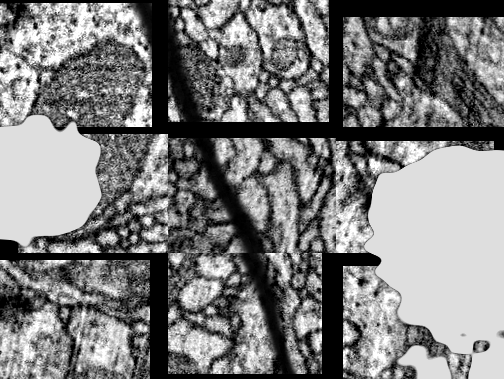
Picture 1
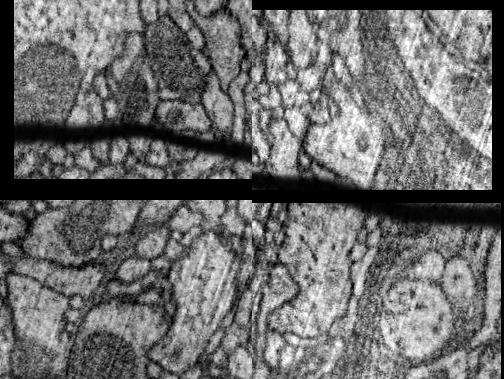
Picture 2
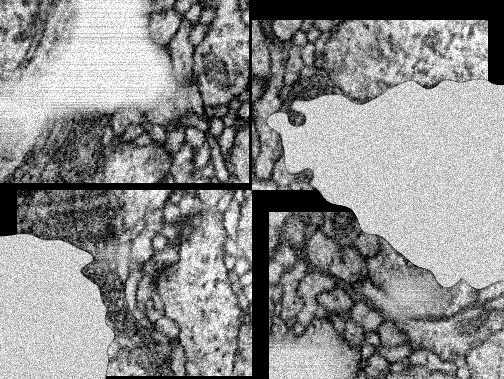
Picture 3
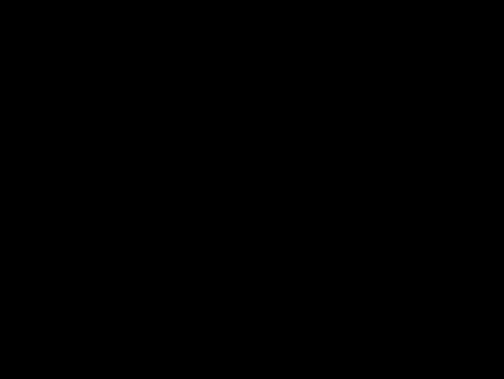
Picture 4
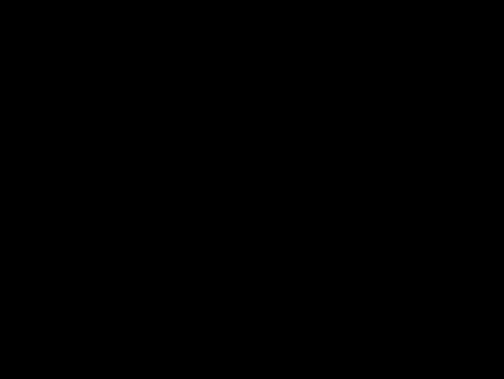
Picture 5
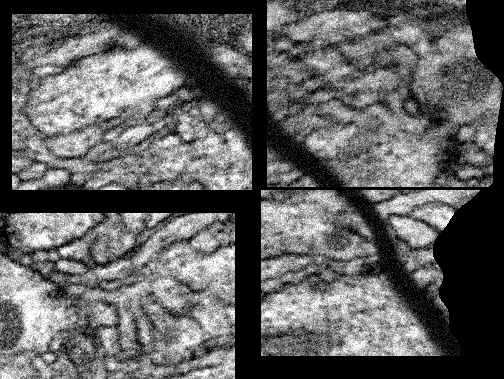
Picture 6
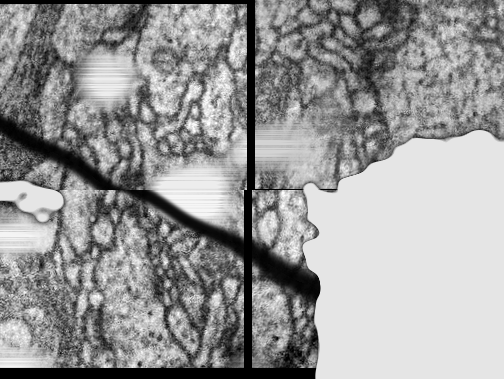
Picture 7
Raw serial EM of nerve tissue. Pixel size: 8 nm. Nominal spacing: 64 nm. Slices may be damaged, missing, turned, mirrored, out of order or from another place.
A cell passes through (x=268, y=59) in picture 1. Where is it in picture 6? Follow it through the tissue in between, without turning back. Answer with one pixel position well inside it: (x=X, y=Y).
(x=375, y=161)

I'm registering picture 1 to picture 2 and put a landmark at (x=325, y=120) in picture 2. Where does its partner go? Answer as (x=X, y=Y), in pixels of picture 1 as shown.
(x=398, y=114)

